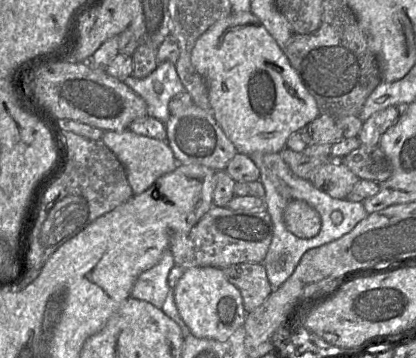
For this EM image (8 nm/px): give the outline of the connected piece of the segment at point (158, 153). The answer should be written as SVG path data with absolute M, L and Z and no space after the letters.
M129 129L105 131L101 140L123 165L134 195L143 193L159 177L174 171L179 165L166 141L135 134Z

